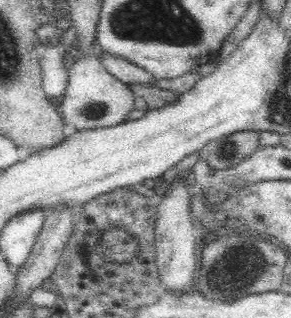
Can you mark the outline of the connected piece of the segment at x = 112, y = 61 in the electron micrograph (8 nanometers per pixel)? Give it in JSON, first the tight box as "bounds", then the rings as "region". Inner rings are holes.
{"bounds":[98,51,159,87],"region":[[[105,51],[103,52],[103,55],[98,58],[103,64],[103,67],[105,67],[115,79],[118,79],[123,83],[154,87],[154,83],[159,81],[157,77],[154,77],[154,75],[148,71],[141,69],[141,67],[137,67],[137,65],[125,58],[111,55]]]}

